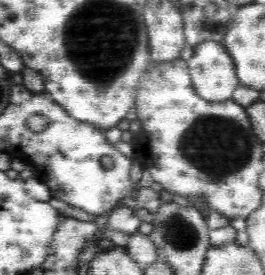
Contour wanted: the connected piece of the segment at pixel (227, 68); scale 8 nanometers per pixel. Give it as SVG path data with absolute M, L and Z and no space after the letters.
M202 42L194 48L194 54L186 61L192 85L197 94L209 102L225 102L232 100L235 89L240 85L236 75L233 58L221 42Z

